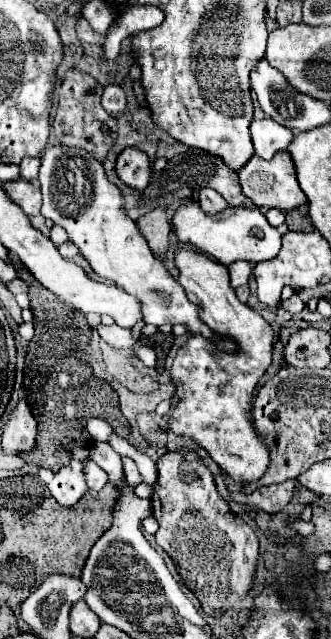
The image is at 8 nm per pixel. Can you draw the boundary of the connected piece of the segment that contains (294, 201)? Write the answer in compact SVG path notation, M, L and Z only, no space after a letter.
M276 153L272 161L264 161L258 155L252 155L252 159L238 171L242 193L256 205L256 207L278 207L284 211L290 211L302 203L306 203L306 195L302 193L296 177L294 177L294 161L290 161L290 153Z

